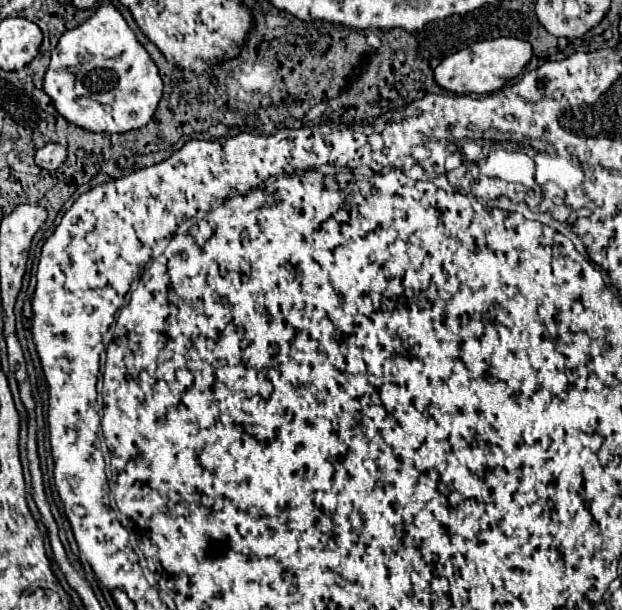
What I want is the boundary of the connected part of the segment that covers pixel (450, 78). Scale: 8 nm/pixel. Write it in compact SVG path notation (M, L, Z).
M495 38L495 40L483 40L475 42L473 46L467 46L451 56L447 56L437 68L435 68L435 82L449 92L457 94L489 94L495 90L501 90L505 82L513 80L531 60L531 44L519 38Z

